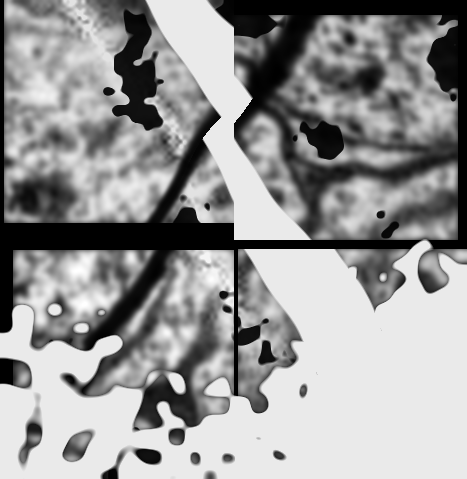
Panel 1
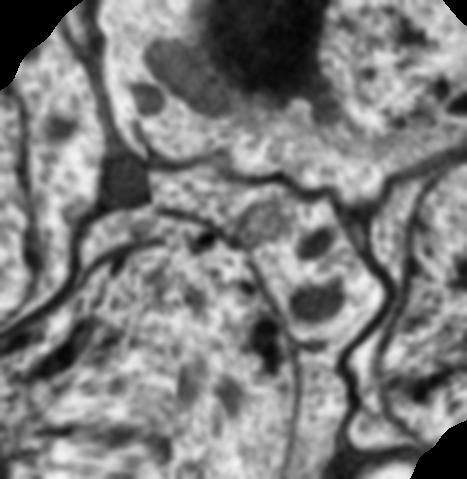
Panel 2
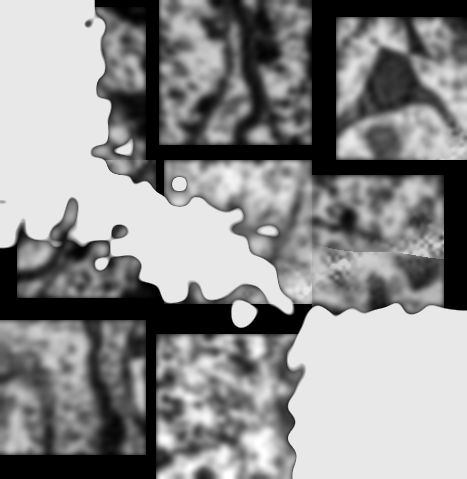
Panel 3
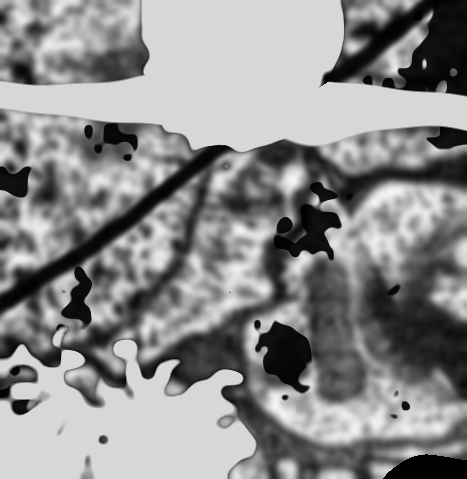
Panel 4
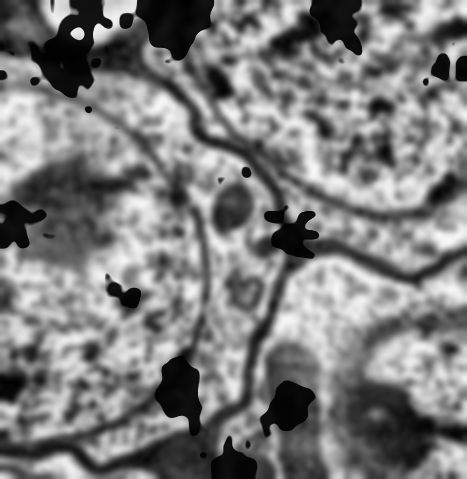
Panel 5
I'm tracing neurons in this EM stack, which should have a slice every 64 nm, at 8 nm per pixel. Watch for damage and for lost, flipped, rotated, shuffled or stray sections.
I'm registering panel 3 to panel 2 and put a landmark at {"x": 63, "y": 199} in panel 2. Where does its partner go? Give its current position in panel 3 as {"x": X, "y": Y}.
{"x": 390, "y": 33}

